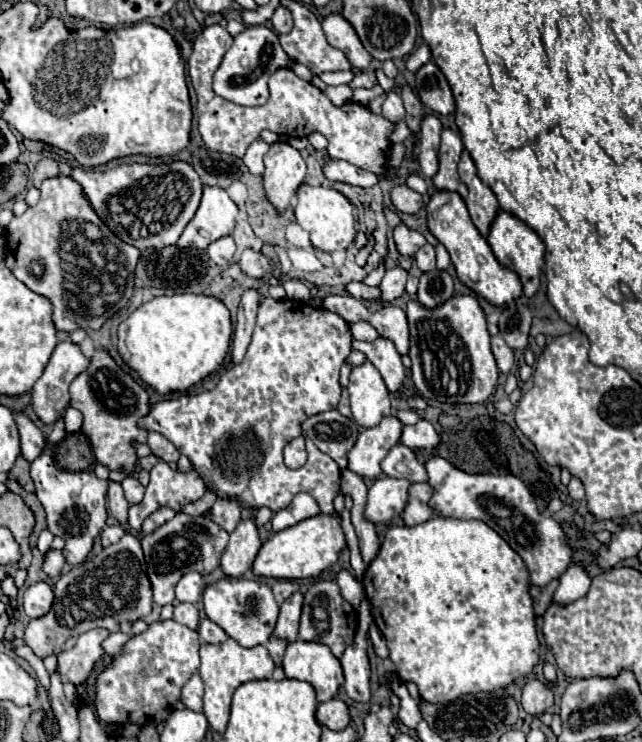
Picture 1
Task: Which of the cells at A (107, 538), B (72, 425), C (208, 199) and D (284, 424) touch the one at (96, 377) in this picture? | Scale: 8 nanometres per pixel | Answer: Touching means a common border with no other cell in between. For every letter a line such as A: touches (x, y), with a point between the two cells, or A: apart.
A: apart
B: touches (80, 413)
C: apart
D: touches (144, 418)

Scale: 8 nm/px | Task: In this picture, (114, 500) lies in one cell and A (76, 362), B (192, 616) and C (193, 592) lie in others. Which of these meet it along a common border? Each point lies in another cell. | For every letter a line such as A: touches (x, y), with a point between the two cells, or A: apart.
A: apart
B: apart
C: apart

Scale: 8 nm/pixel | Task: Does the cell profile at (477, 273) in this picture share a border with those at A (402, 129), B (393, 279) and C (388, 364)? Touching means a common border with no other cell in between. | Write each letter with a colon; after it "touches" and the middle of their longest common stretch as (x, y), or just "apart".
A: apart
B: apart
C: apart

